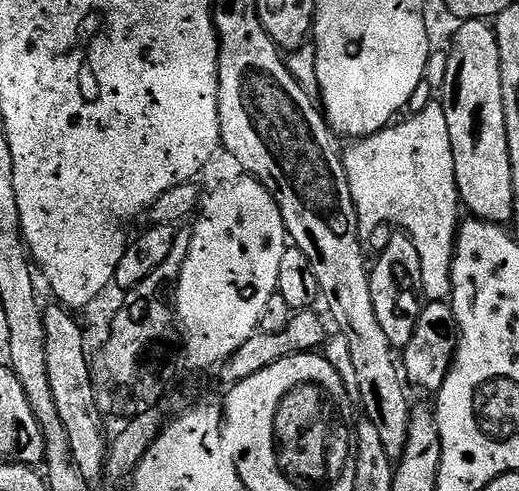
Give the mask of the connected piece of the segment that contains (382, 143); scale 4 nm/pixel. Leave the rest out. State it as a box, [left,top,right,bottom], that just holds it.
[342,103,461,302]

